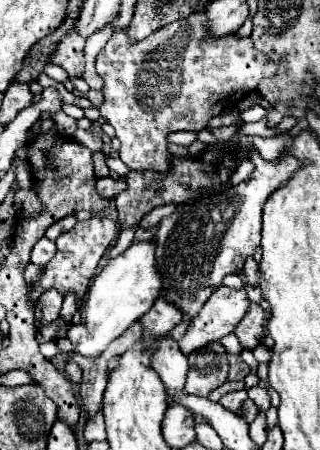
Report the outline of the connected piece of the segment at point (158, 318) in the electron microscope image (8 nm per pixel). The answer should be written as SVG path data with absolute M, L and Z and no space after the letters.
M158 297L152 311L146 313L140 319L140 323L144 327L144 337L150 337L150 335L166 335L182 319L184 319L182 313L178 313L178 309L174 309L174 305L166 303L162 297Z

